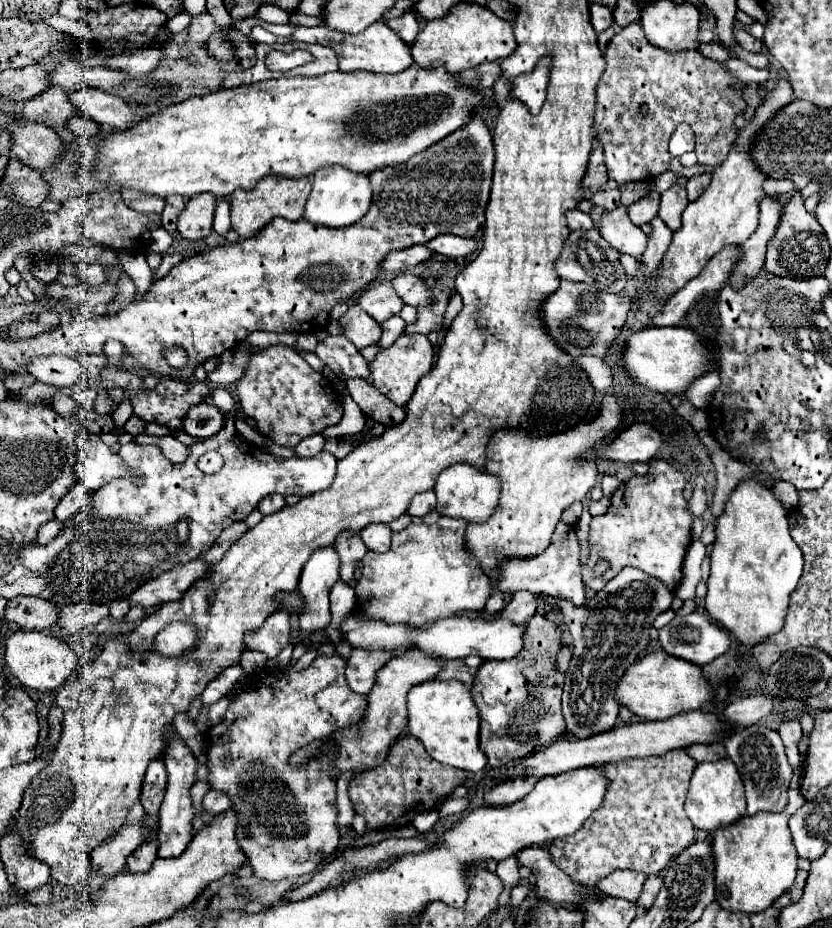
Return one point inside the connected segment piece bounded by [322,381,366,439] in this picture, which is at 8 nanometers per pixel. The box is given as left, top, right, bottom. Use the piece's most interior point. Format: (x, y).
(352, 423)

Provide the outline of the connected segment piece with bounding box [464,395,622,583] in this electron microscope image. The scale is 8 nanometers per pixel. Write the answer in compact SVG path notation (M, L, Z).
M608 395L608 397L604 397L602 411L594 421L578 423L574 429L568 429L564 433L532 439L524 431L498 431L492 437L492 443L488 443L488 451L486 451L484 471L500 477L500 501L498 501L494 515L486 523L480 523L480 525L470 523L468 525L466 543L464 543L468 553L476 555L482 571L492 579L492 583L498 581L500 563L504 559L540 555L550 545L550 537L552 537L552 533L560 521L562 511L568 509L574 501L582 501L598 481L596 461L584 463L582 455L592 447L602 447L606 443L606 437L610 437L612 431L618 427L620 419L622 419L622 409L620 409L618 401L612 395Z

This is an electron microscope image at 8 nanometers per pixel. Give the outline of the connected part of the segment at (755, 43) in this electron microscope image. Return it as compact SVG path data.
M734 27L734 39L736 39L736 43L738 43L744 51L754 51L754 53L762 51L762 41L756 39L756 37L752 37L752 35L750 35L746 29L742 29L742 27Z

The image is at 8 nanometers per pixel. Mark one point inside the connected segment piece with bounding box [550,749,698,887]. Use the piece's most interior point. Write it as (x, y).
(641, 825)

